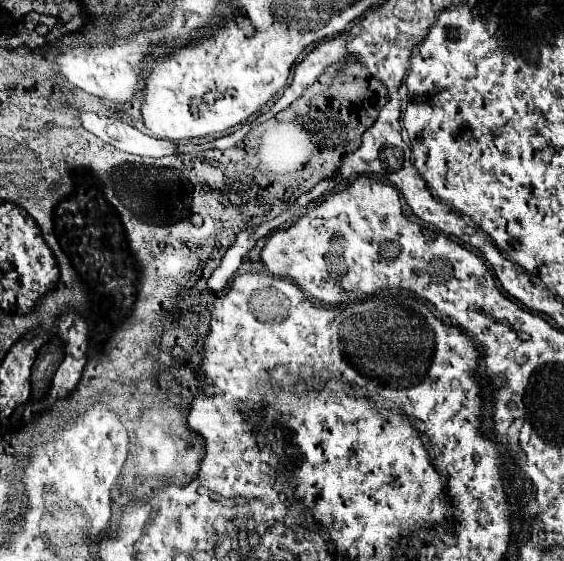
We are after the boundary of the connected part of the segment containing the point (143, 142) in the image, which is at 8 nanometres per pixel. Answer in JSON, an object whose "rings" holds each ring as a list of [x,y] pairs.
{"rings":[[[92,112],[82,114],[82,124],[88,128],[92,134],[102,138],[104,142],[112,144],[118,150],[138,154],[138,156],[172,156],[178,154],[178,144],[172,140],[160,140],[152,138],[148,129],[146,136],[138,128],[118,120],[118,118],[106,118],[106,116],[96,116]]]}

